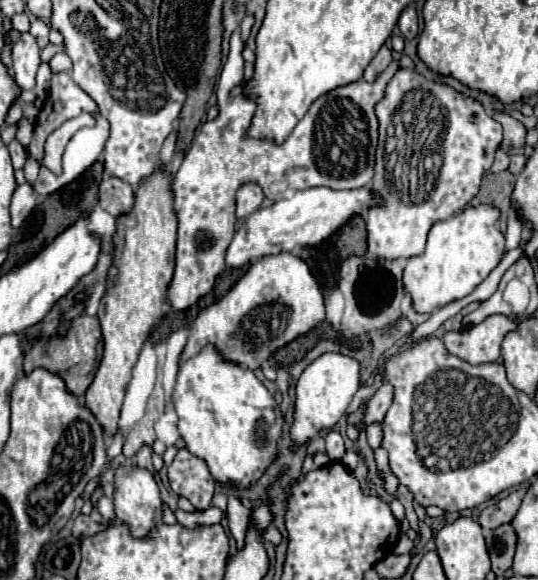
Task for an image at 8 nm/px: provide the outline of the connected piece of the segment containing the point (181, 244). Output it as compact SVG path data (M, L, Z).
M232 32L230 36L230 52L228 60L220 72L218 80L218 110L220 114L214 120L208 120L200 126L196 132L190 150L184 156L184 162L176 176L172 178L172 196L174 196L174 212L178 218L178 242L176 242L176 268L174 278L168 288L168 302L176 310L186 310L188 306L196 304L198 298L206 296L216 282L216 276L226 268L224 254L232 242L234 228L236 228L236 192L244 184L258 184L266 198L270 200L282 200L290 198L296 190L306 190L314 186L326 186L334 190L352 190L368 186L374 178L374 160L376 160L376 146L378 146L378 118L376 118L376 104L384 98L386 84L390 78L398 72L400 64L398 60L392 60L392 64L374 80L374 82L352 82L346 86L340 86L324 96L320 96L308 110L308 114L298 122L290 138L276 146L268 140L252 140L246 138L246 130L250 126L252 114L256 104L248 100L246 96L230 98L228 92L238 84L238 80L244 78L244 58L242 58L244 42L240 38L240 32Z

